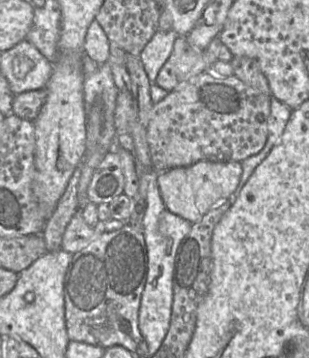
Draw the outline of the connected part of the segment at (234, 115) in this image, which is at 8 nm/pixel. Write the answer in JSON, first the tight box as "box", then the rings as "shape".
{"box":[147,70,271,172],"shape":[[[209,70],[202,74],[190,79],[183,85],[179,85],[159,102],[153,103],[149,124],[147,128],[147,143],[149,147],[150,157],[153,168],[157,172],[163,172],[176,167],[190,166],[198,161],[243,161],[244,159],[257,154],[264,147],[267,136],[267,123],[270,115],[270,100],[271,95],[264,94],[257,89],[250,87],[249,85],[242,82],[236,76],[216,76]]]}

